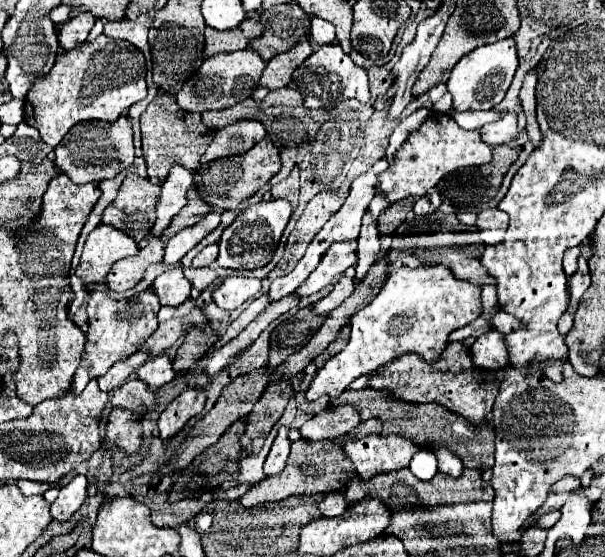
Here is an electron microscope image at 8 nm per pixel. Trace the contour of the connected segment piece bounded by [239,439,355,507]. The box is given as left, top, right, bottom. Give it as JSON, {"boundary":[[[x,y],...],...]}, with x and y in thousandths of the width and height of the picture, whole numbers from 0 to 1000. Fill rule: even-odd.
{"boundary":[[[494,788],[494,792],[481,795],[481,813],[478,813],[468,849],[438,856],[435,864],[421,867],[405,889],[395,892],[395,903],[402,910],[418,910],[418,907],[428,907],[438,899],[464,899],[481,889],[521,889],[521,885],[537,885],[537,882],[560,882],[570,874],[570,864],[583,849],[587,849],[587,838],[567,817],[560,788],[544,788],[544,792]]]}

